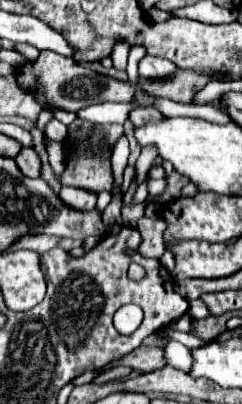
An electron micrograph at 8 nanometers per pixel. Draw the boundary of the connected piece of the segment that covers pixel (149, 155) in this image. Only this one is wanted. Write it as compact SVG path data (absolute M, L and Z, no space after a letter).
M148 146L141 149L140 156L135 165L138 186L145 180L147 171L157 156L158 152L155 147Z

